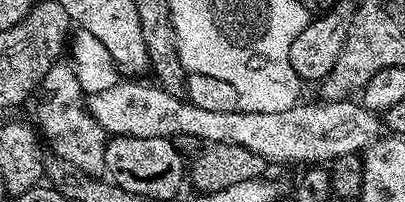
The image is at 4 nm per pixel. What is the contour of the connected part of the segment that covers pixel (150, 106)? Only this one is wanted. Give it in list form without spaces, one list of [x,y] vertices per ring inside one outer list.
[[[126,78],[120,83],[110,86],[110,90],[98,90],[98,94],[88,96],[86,103],[89,114],[94,118],[94,122],[98,122],[98,126],[102,126],[102,130],[109,137],[113,136],[129,136],[130,138],[177,138],[176,136],[193,136],[196,140],[204,140],[205,145],[209,144],[233,144],[234,146],[246,146],[246,150],[254,150],[254,154],[258,154],[269,165],[272,164],[300,164],[299,166],[320,166],[325,162],[331,162],[342,158],[346,154],[360,154],[364,150],[375,143],[382,136],[382,120],[377,113],[371,112],[369,108],[365,108],[363,103],[357,102],[355,99],[349,98],[346,100],[324,100],[320,104],[304,104],[298,102],[294,106],[290,106],[290,110],[278,110],[278,114],[258,114],[257,112],[241,112],[239,110],[231,112],[230,110],[202,110],[202,106],[194,106],[187,98],[175,96],[168,93],[162,87],[155,83],[139,84],[141,81],[136,78]]]

